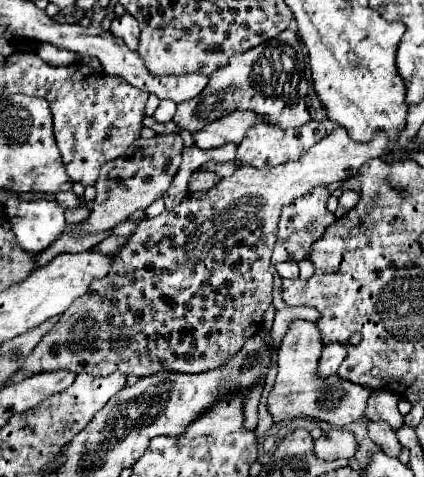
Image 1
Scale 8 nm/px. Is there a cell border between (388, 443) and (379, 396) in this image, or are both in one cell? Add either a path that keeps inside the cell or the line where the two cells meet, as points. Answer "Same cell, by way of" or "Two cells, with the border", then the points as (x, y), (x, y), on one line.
Two cells, with the border (369, 420), (375, 422), (386, 422), (387, 426), (390, 426), (393, 430), (395, 430)

